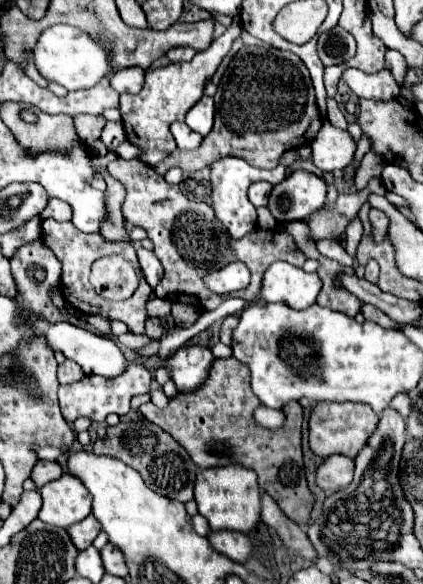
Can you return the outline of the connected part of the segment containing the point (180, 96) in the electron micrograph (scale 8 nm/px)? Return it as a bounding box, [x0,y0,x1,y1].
[120,17,242,153]

